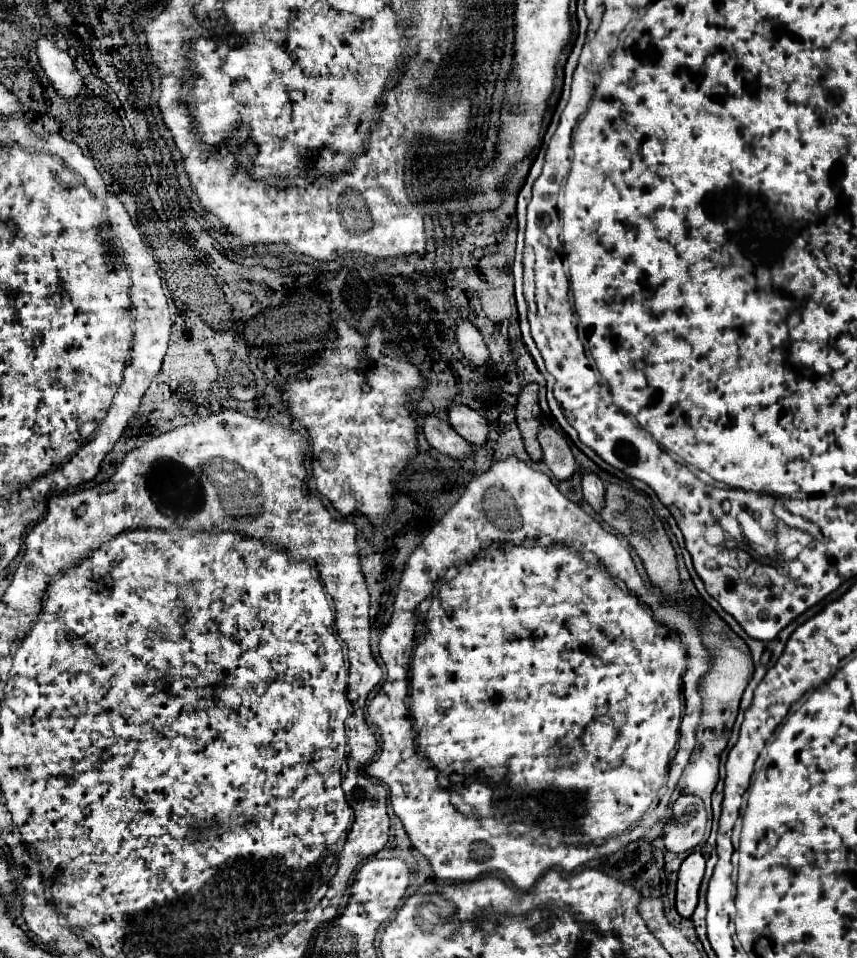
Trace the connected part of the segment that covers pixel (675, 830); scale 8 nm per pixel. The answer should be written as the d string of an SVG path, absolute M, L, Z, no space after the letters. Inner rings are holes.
M683 794L673 804L673 820L663 826L661 838L669 852L683 854L703 842L707 814L701 798Z

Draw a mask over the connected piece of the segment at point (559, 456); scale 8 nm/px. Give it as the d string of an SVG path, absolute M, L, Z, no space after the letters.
M543 426L539 430L539 442L543 448L543 462L551 468L553 476L557 480L569 480L577 470L577 462L565 436L551 426Z

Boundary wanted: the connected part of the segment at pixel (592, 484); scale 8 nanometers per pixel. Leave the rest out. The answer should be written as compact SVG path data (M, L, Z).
M597 474L583 476L583 494L595 512L601 512L605 506L605 486Z

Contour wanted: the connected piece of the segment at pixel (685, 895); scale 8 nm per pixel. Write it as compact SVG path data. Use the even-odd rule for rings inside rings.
M691 852L679 868L675 908L683 918L693 916L693 910L697 906L697 892L699 892L703 872L705 872L705 858L701 856L701 852Z

